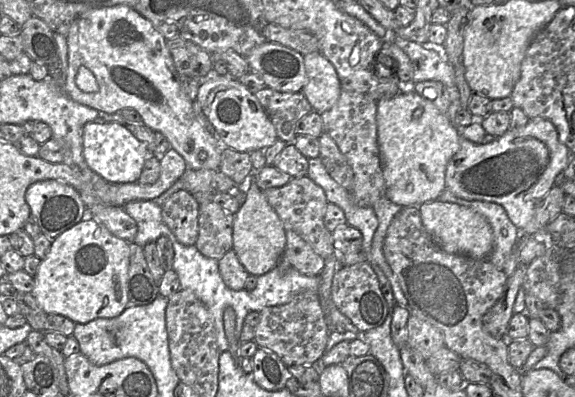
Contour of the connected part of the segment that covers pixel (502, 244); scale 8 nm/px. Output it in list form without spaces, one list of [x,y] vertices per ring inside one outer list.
[[[445,189],[436,200],[468,207],[481,214],[488,221],[493,238],[490,261],[498,270],[503,270],[506,260],[521,234],[520,230],[509,219],[505,209],[493,202],[459,198],[448,189]]]

